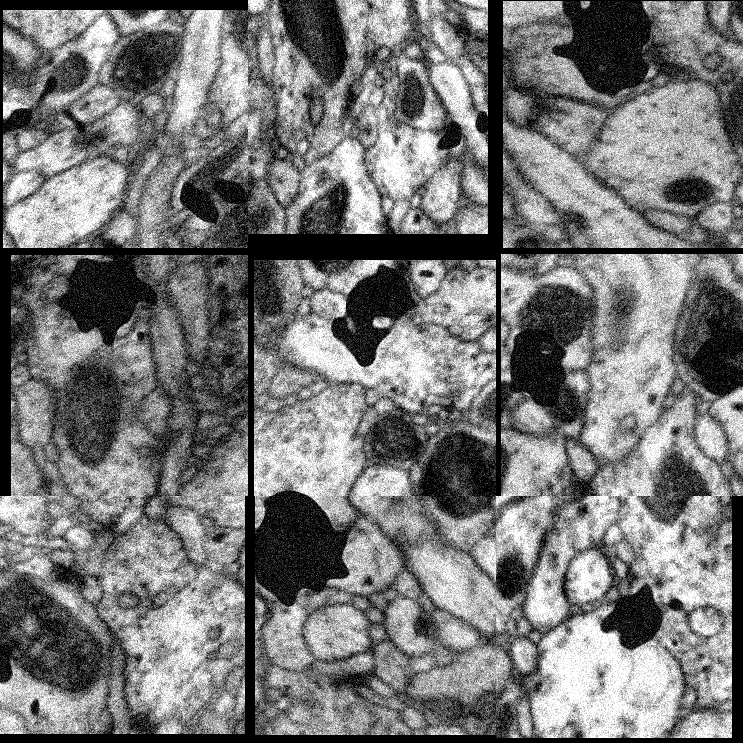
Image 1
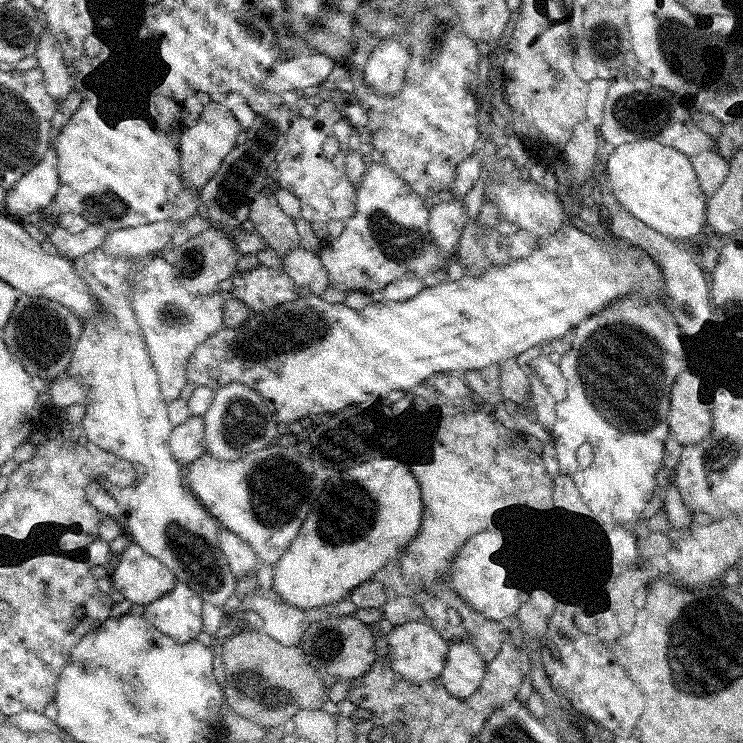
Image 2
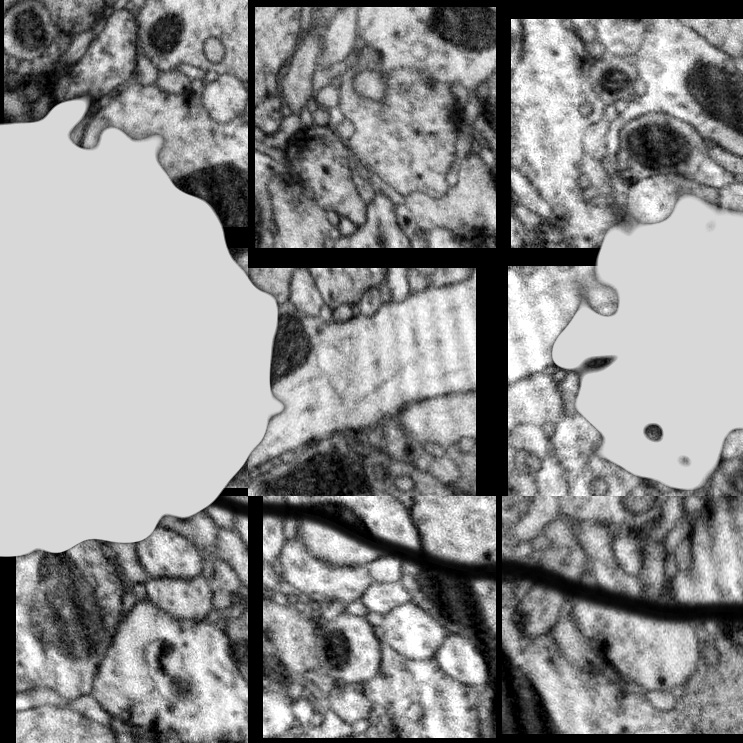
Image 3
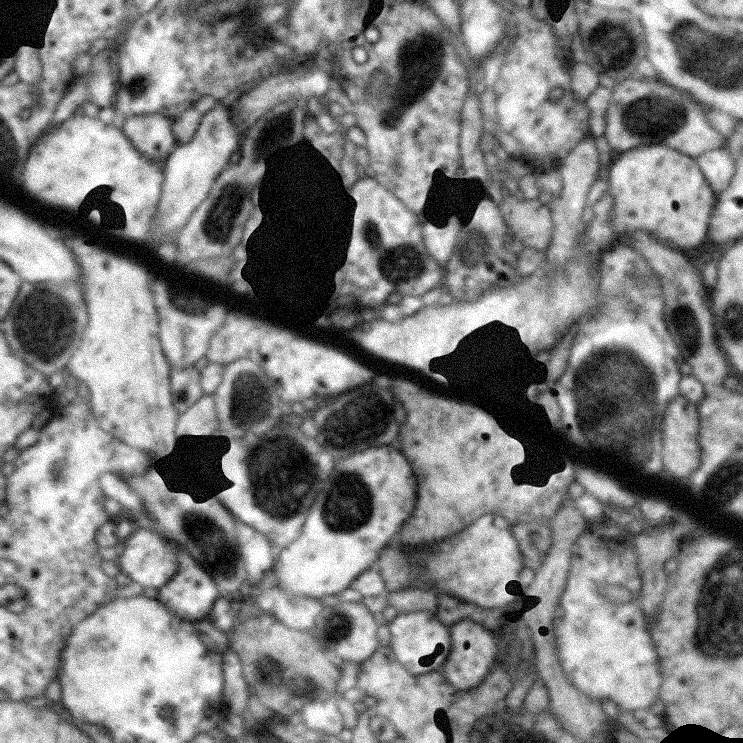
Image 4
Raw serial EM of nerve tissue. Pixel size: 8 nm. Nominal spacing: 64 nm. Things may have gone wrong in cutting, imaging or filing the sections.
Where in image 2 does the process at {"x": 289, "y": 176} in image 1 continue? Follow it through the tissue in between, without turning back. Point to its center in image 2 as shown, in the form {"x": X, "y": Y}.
{"x": 447, "y": 221}

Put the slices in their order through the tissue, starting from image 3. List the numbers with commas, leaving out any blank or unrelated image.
3, 2, 4, 1

